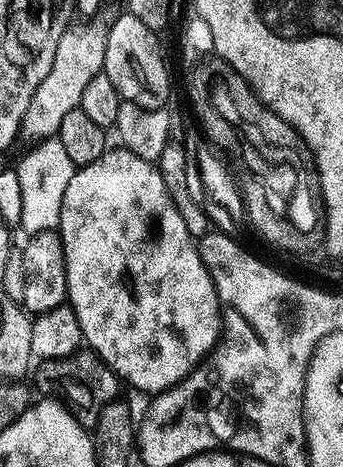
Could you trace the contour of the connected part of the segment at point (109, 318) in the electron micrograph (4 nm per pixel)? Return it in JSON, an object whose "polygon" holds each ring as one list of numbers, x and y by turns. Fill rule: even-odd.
{"polygon":[[115,146,100,154,96,162,88,162,88,166,78,168,64,192,63,210,57,231,64,246,68,303,80,322,85,347,95,352,118,375,119,381,126,383,127,380,138,392,150,392,149,394,167,392,169,388,181,383,214,351,222,330,222,310,218,306,216,286,200,258,195,236,188,230,188,226,184,226,184,218,180,218,180,210,176,210,176,202,172,202,172,194,168,194,168,186,164,186,164,178,151,161,136,158,136,154,132,154,127,148]]}

